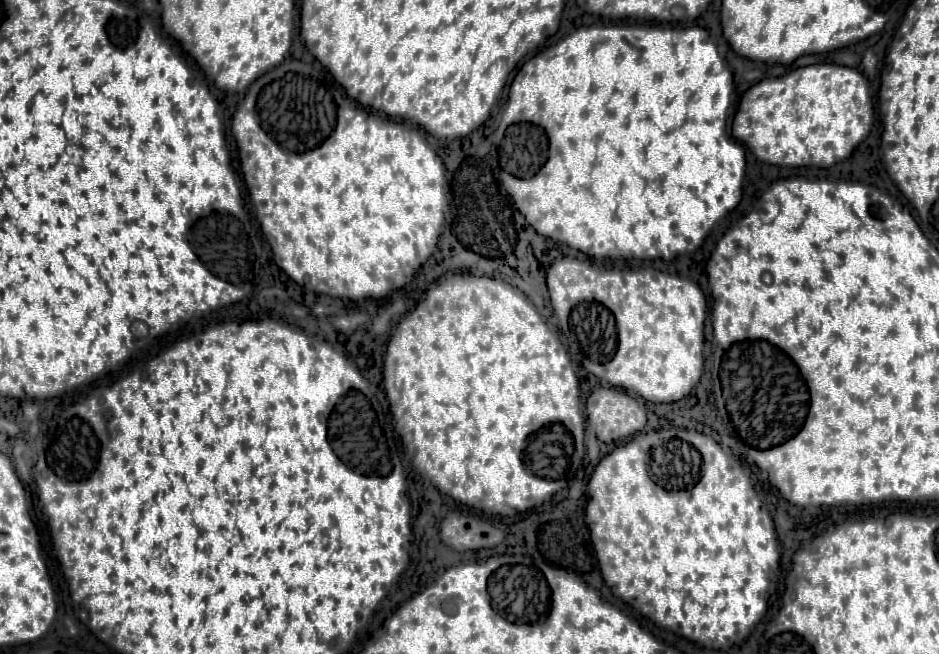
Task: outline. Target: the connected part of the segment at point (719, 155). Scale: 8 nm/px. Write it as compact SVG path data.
M620 24L620 25L591 25L591 26L581 26L577 28L576 33L564 37L560 43L544 49L542 53L538 53L536 57L532 57L520 71L518 75L514 77L512 85L510 85L510 97L508 97L508 105L502 113L502 121L508 123L508 129L500 141L500 181L504 185L504 189L508 191L508 195L512 197L514 205L518 207L518 211L526 217L526 221L544 237L548 239L554 239L558 243L564 243L572 249L578 249L590 257L596 257L596 259L676 259L684 253L692 253L696 251L706 235L710 233L710 229L714 227L716 221L720 221L722 217L726 217L730 211L736 209L736 205L740 203L742 199L742 179L744 179L744 169L746 169L746 157L744 157L744 147L740 141L734 141L730 135L728 135L728 129L726 128L726 119L728 116L735 116L739 102L743 94L748 89L735 89L734 77L732 70L728 68L726 57L722 57L718 53L718 49L712 39L708 37L708 33L700 27L690 27L690 29L676 29L664 25L646 25L646 24Z

